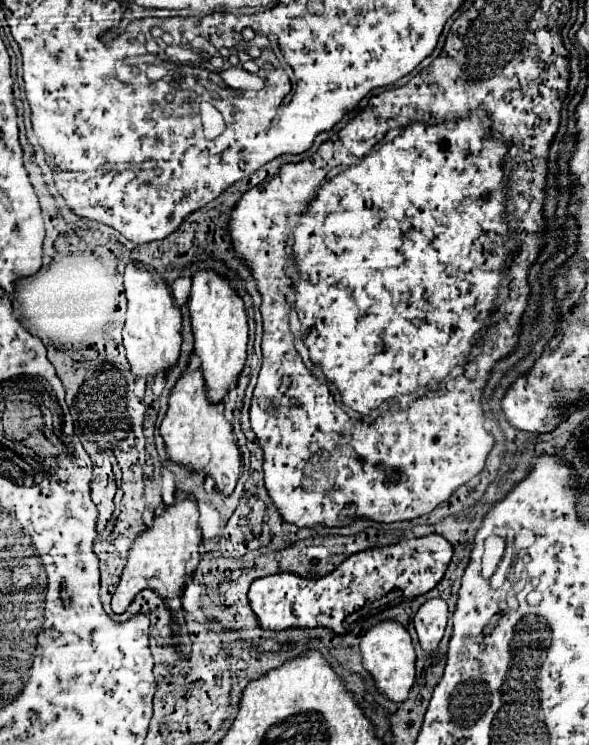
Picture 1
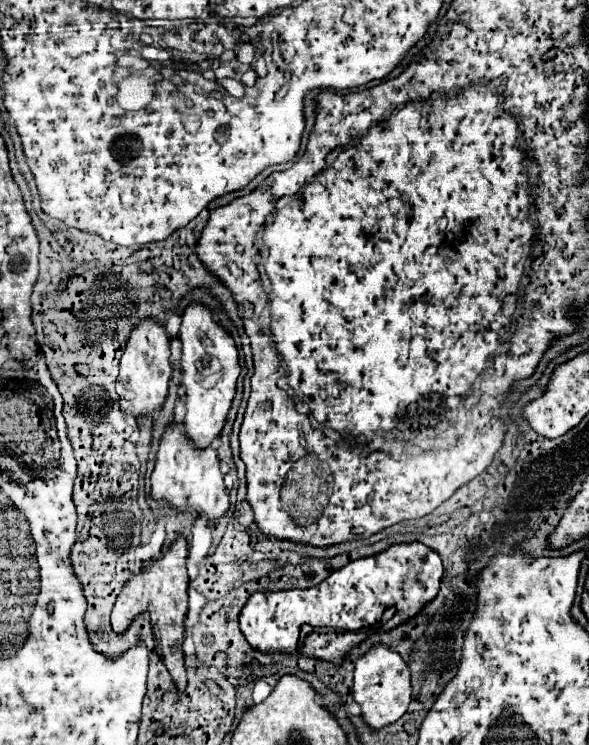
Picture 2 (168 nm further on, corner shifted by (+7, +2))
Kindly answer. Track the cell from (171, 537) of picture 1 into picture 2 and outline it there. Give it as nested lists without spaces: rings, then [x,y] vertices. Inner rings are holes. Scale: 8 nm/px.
[[[178,537],[176,543],[172,543],[170,551],[162,553],[154,563],[150,563],[146,569],[142,569],[138,575],[124,585],[120,597],[116,599],[116,605],[112,609],[112,629],[116,633],[124,633],[130,623],[142,615],[150,615],[150,625],[154,629],[154,643],[156,653],[160,655],[162,663],[166,665],[168,673],[172,675],[172,681],[178,689],[178,693],[186,687],[186,667],[184,667],[184,653],[182,653],[182,641],[184,641],[184,617],[188,609],[188,575],[186,575],[186,539]]]

